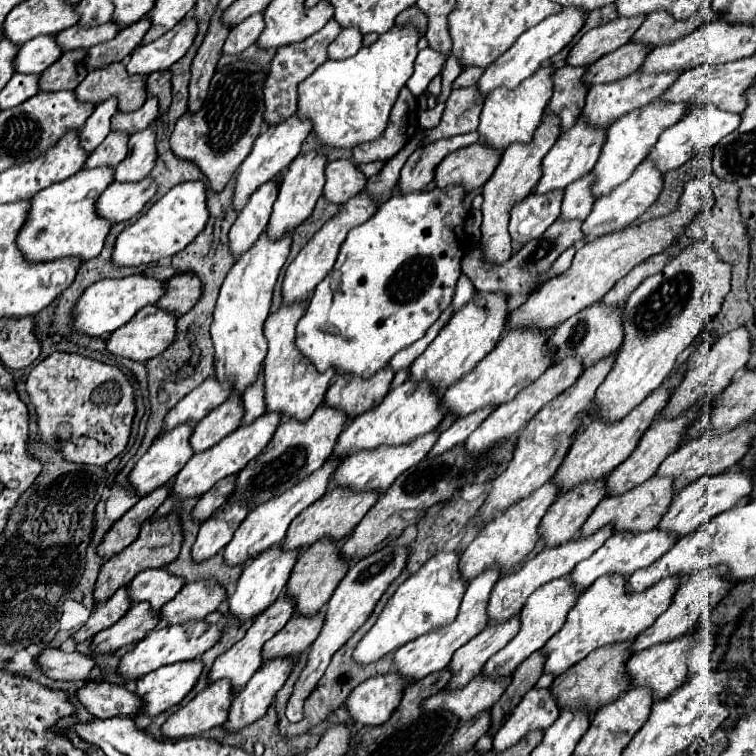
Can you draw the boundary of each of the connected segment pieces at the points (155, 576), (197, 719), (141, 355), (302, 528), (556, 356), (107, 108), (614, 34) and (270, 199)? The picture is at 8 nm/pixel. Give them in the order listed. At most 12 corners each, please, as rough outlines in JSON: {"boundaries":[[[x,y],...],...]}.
{"boundaries":[[[163,569],[141,571],[129,585],[131,605],[159,611],[183,587]],[[231,683],[203,689],[161,725],[167,739],[219,727],[227,719]],[[155,305],[105,337],[113,355],[143,363],[175,337],[175,315]],[[327,491],[295,517],[281,543],[303,551],[345,539],[375,493]],[[599,303],[563,321],[551,365],[581,357],[589,369],[619,351],[621,309]],[[115,99],[95,107],[79,131],[79,143],[91,153],[109,135]],[[617,17],[573,45],[567,65],[593,65],[629,43],[645,17]],[[277,183],[251,195],[229,231],[231,255],[239,259],[265,231]]]}

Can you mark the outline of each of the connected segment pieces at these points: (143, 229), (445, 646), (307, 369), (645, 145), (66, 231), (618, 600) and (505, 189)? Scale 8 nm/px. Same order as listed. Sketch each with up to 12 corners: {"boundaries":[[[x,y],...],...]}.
{"boundaries":[[[205,183],[173,187],[115,239],[139,267],[185,249],[209,219]],[[487,569],[467,585],[457,619],[399,647],[393,673],[417,681],[445,669],[455,649],[487,627],[499,579]],[[307,303],[265,321],[267,413],[305,423],[333,369],[319,373],[295,347]],[[653,101],[607,129],[591,183],[593,197],[611,193],[683,105]],[[113,169],[41,189],[17,247],[25,261],[93,259],[111,223],[93,203]],[[599,577],[541,647],[561,675],[591,651],[635,639],[667,609],[679,577],[627,595]],[[545,115],[527,145],[511,145],[483,187],[483,259],[513,255],[507,221],[539,181],[559,137]]]}

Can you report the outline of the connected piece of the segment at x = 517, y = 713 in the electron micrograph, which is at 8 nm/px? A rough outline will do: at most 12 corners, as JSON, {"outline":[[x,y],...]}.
{"outline":[[531,689],[493,737],[495,753],[559,717],[547,689]]}

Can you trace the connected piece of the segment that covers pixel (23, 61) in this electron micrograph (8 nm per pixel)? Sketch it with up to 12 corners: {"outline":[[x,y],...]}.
{"outline":[[53,35],[19,47],[15,73],[43,73],[61,55]]}

